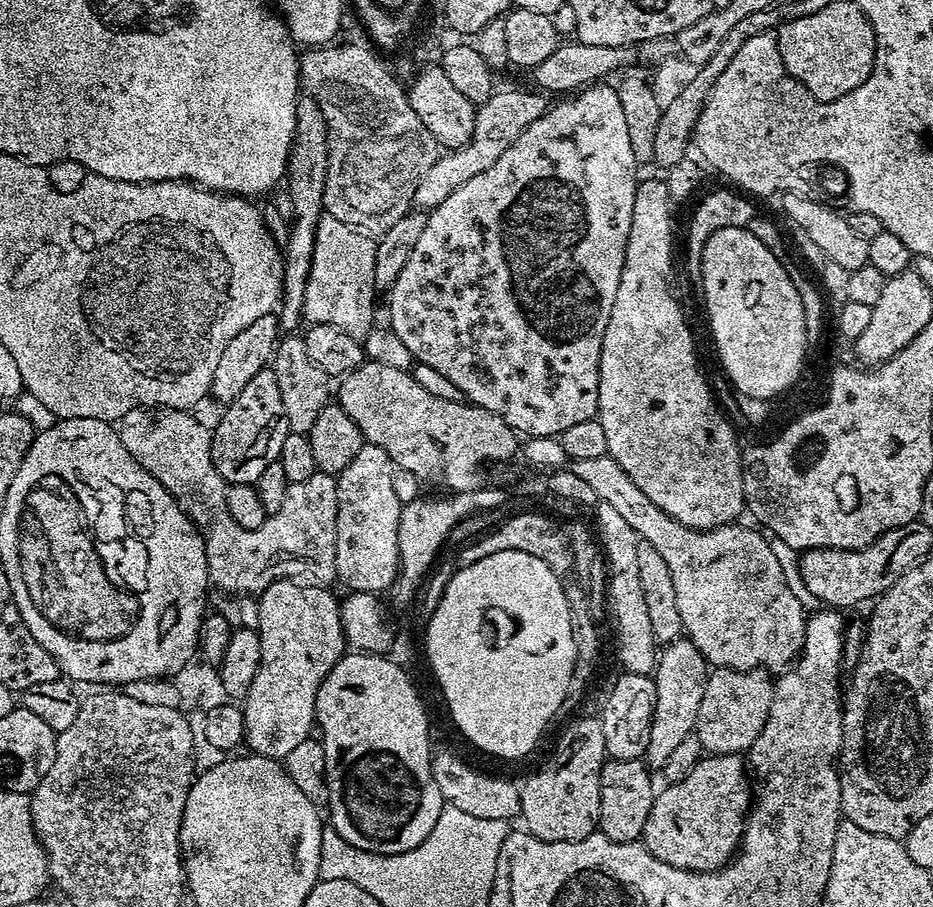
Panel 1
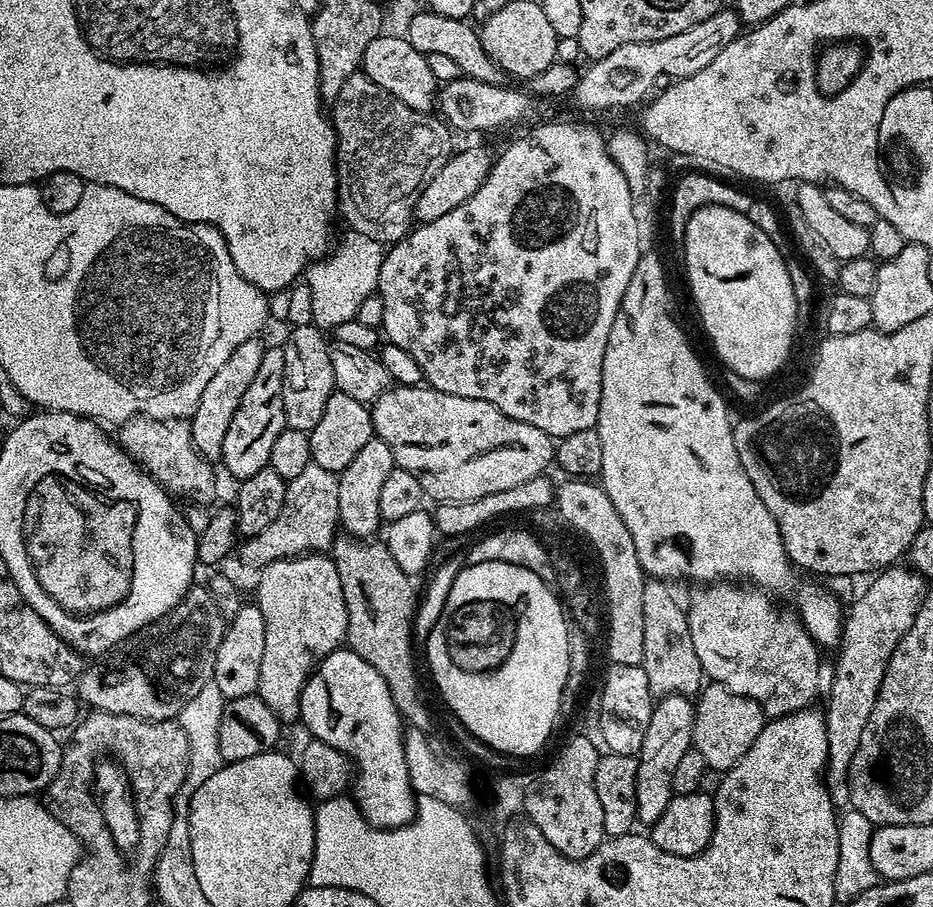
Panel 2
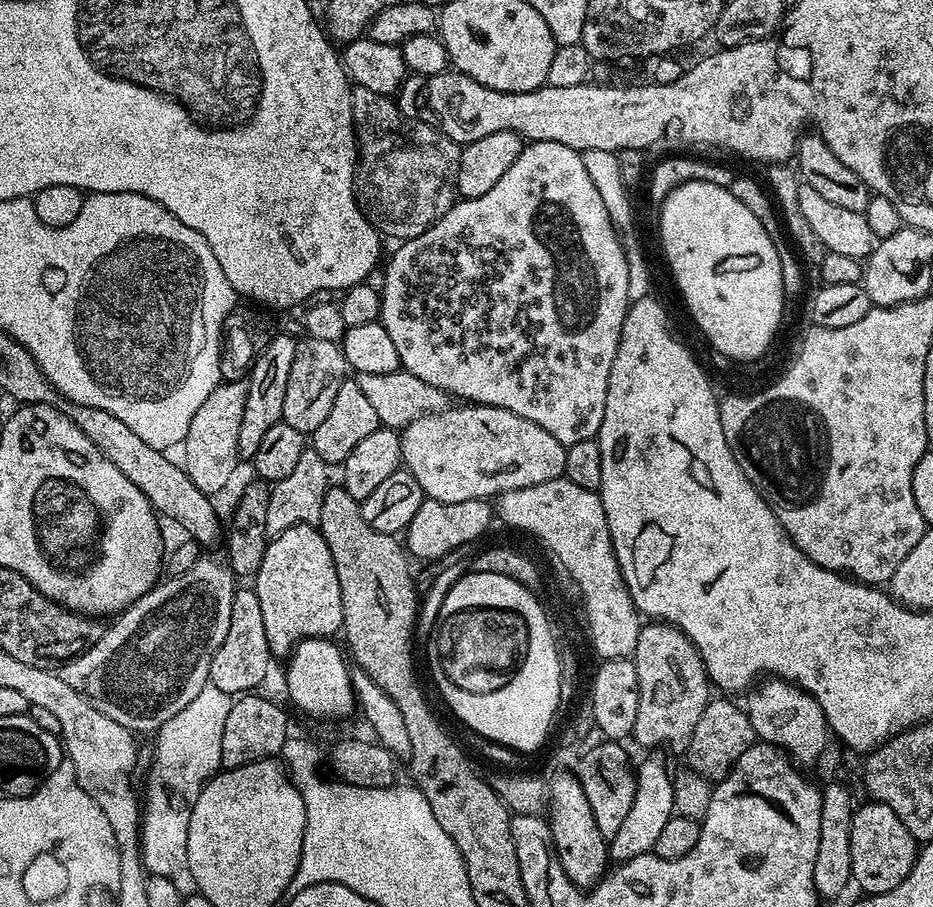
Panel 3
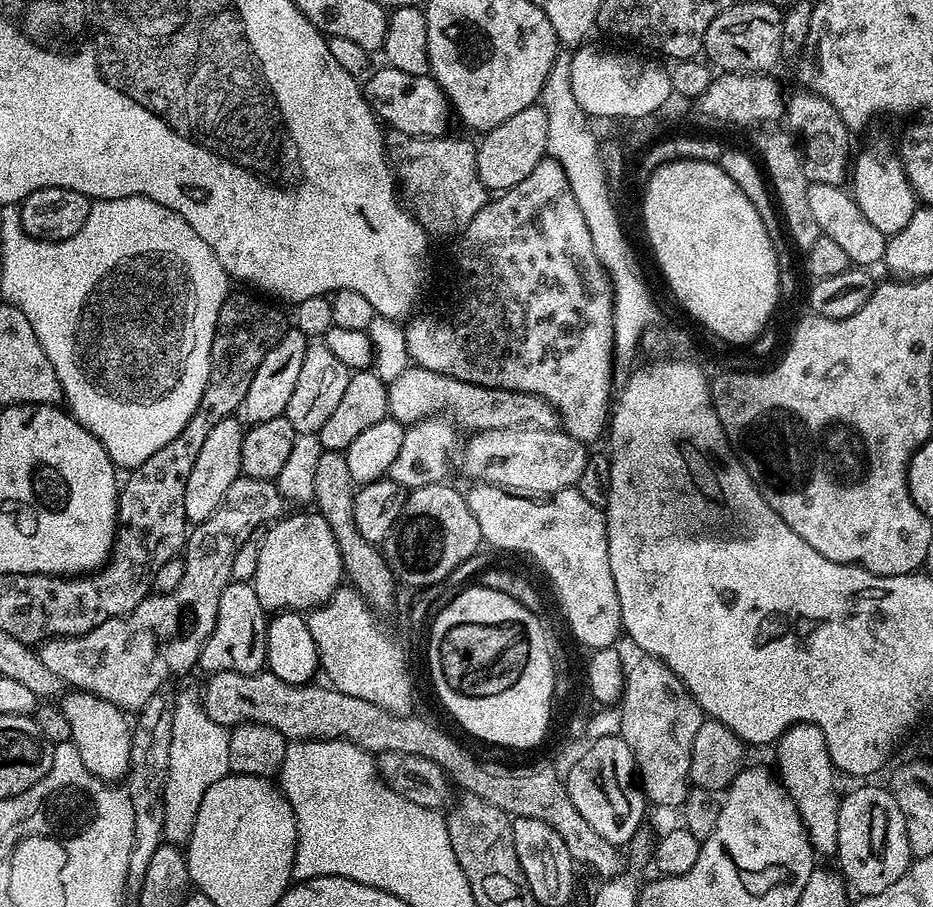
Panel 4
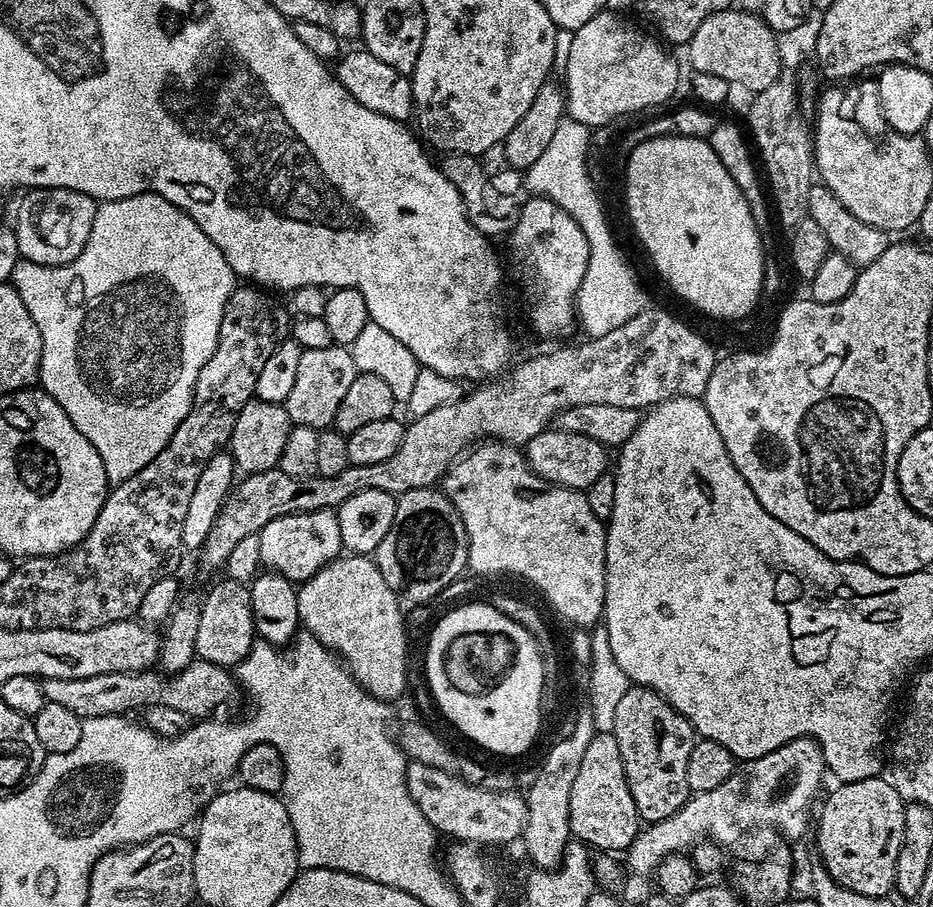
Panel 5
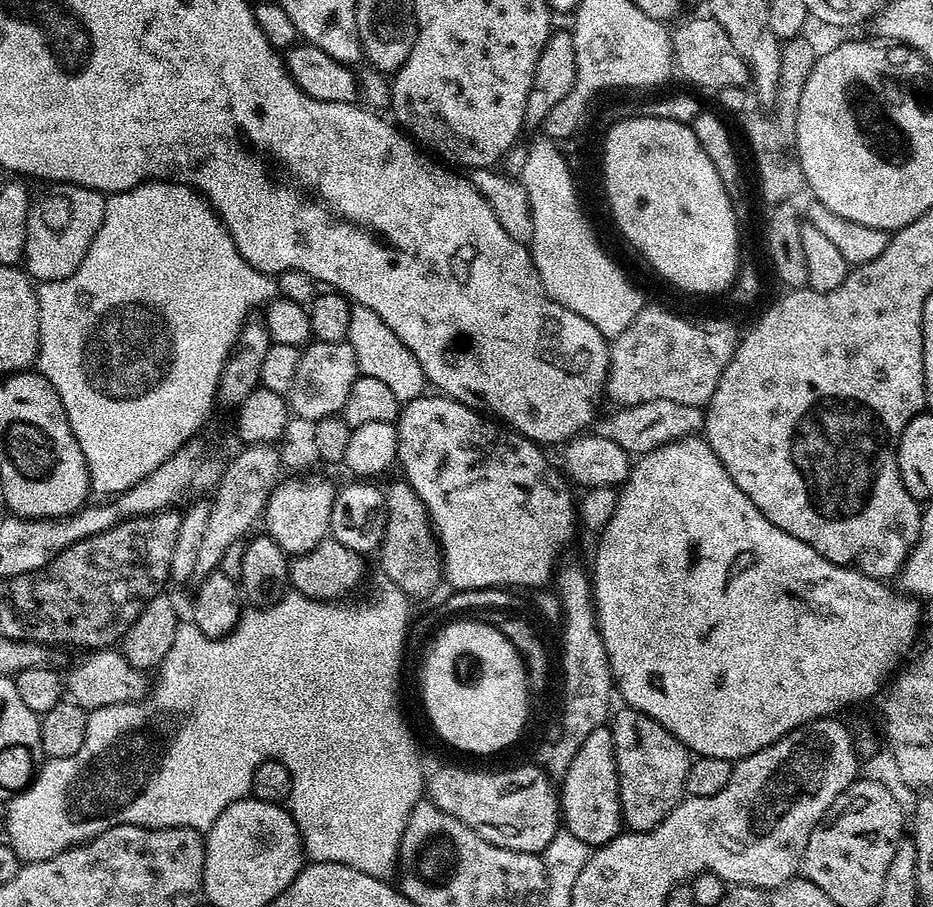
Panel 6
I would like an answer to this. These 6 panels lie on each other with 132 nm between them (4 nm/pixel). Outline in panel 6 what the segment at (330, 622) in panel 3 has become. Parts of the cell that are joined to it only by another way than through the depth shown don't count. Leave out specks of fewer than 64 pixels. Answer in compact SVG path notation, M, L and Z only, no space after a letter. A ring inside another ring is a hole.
M300 474L295 478L281 479L264 507L263 531L270 538L274 538L274 542L278 542L284 555L289 558L314 550L314 546L318 546L330 536L330 510L334 506L338 488L322 477L312 475L316 474Z

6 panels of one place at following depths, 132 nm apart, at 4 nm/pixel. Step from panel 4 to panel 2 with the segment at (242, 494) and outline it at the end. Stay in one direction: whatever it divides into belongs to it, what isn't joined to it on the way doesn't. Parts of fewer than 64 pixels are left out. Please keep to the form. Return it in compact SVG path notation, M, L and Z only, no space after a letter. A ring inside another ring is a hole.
M193 586L165 616L146 625L128 639L120 641L107 659L100 662L105 664L100 664L97 668L85 667L74 685L75 691L89 709L97 712L126 714L130 718L143 720L176 720L184 703L197 699L203 693L200 691L212 684L214 658L222 642L225 623L216 599L207 587Z

